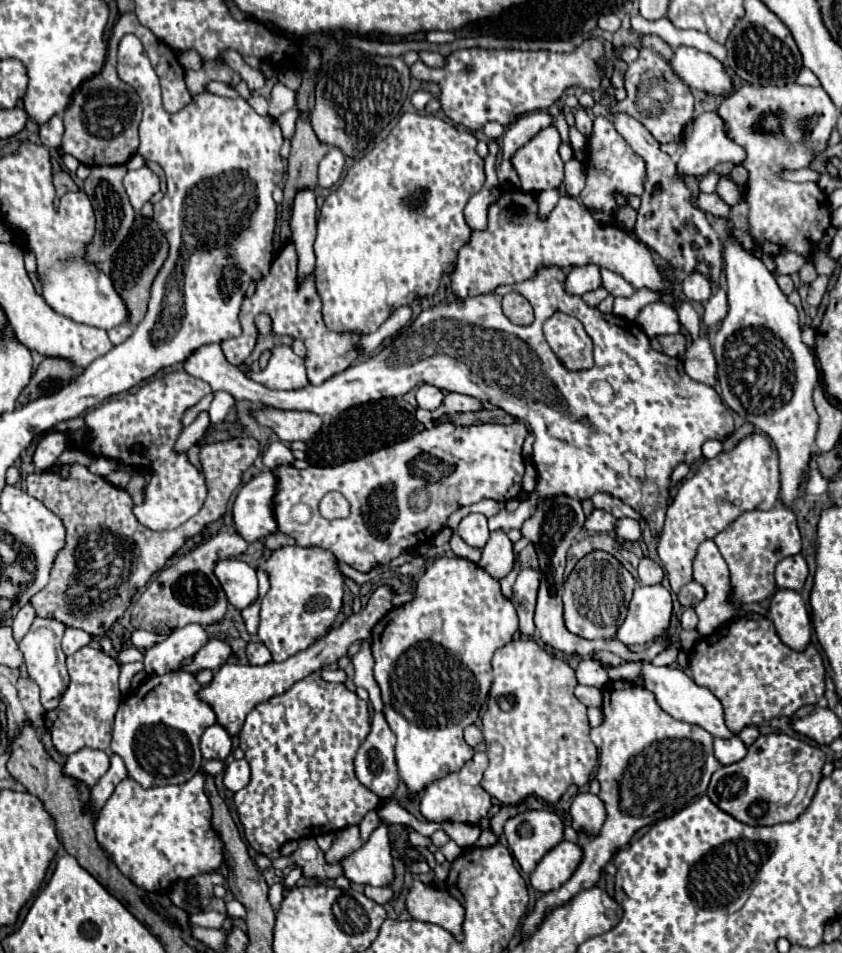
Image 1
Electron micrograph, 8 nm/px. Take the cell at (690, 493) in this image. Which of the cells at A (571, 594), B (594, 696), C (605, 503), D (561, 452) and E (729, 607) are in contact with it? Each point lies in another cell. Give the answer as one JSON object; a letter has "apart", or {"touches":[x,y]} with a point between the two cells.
{"A":"apart","B":"apart","C":"apart","D":{"touches":[664,518]},"E":{"touches":[696,555]}}

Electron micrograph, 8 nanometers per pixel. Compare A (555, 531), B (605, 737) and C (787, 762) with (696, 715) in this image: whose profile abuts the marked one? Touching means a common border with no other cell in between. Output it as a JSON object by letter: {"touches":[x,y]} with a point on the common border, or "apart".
{"A":{"touches":[639,659]},"B":{"touches":[662,708]},"C":"apart"}

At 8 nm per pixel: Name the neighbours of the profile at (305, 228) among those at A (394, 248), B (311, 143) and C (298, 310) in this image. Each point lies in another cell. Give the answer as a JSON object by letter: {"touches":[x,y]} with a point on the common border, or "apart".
{"A":{"touches":[314,242]},"B":{"touches":[293,199]},"C":{"touches":[297,263]}}

